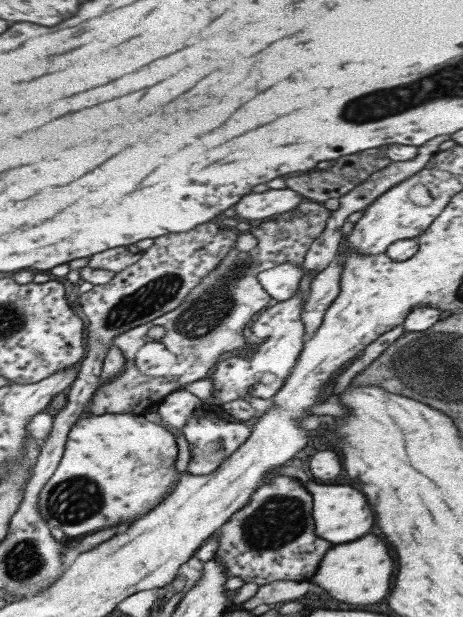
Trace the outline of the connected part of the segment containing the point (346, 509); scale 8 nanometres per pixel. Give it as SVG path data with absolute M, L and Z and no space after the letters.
M307 481L305 489L313 497L313 521L315 521L315 535L329 541L329 543L347 543L353 539L363 537L373 525L373 513L363 499L363 495L347 485L317 485Z

